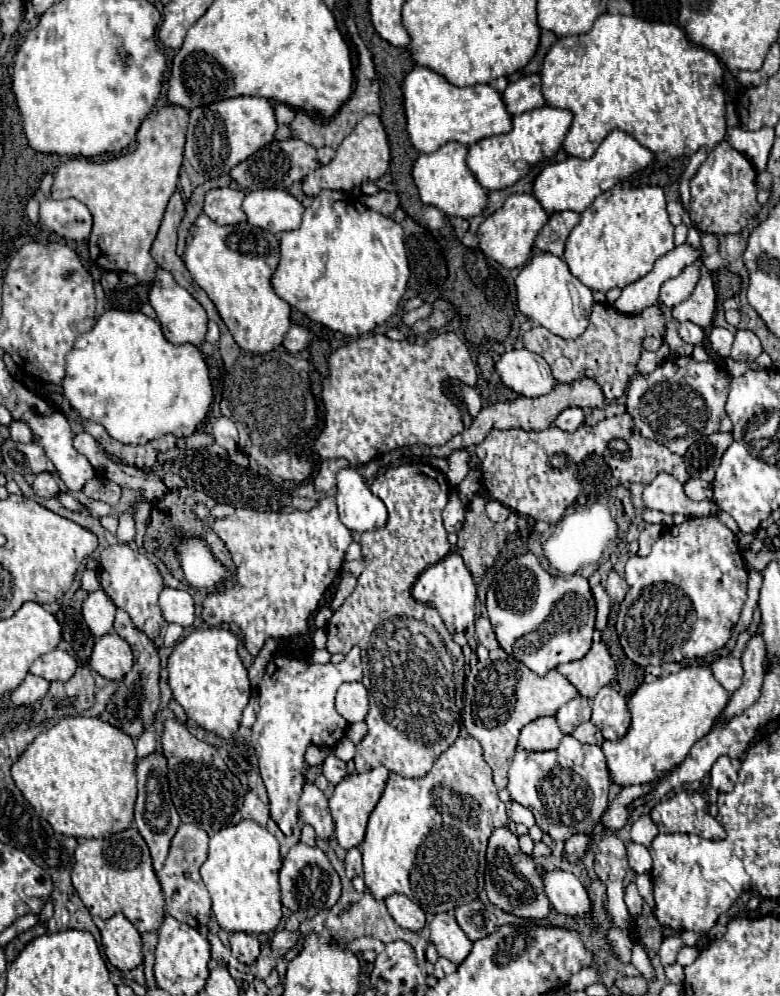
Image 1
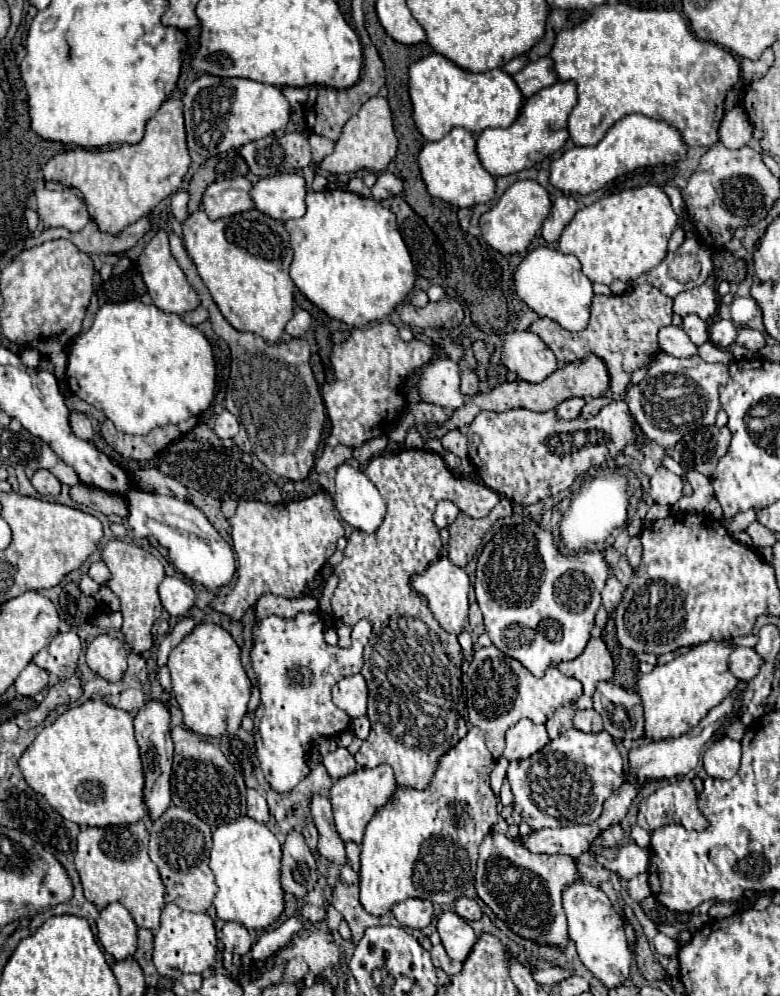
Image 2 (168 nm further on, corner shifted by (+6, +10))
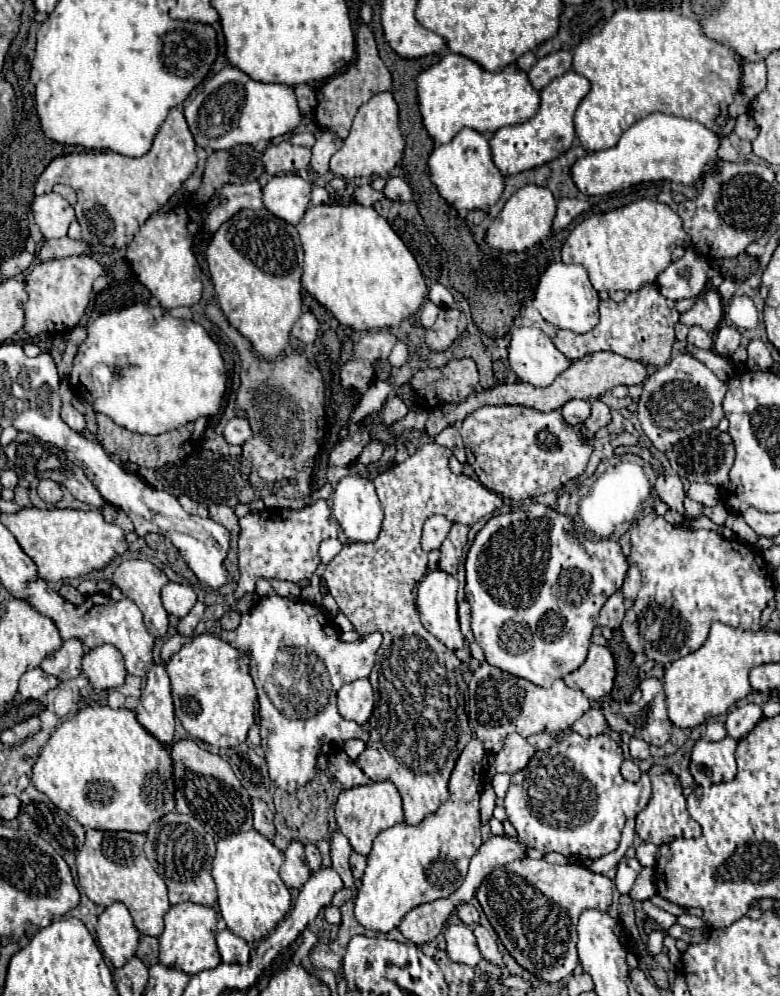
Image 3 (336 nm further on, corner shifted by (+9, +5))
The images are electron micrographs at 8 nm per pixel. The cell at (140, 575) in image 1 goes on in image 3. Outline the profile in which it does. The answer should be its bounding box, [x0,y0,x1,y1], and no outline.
[112,559,168,637]

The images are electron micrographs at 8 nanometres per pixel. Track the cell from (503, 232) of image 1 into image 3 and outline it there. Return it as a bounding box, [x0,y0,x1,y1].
[486,185,556,251]

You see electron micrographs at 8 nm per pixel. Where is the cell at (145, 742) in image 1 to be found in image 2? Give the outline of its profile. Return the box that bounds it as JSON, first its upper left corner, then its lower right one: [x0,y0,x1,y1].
[157,612,195,666]

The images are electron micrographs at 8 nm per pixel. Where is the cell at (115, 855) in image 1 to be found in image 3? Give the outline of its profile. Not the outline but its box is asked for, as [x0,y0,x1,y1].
[76,831,170,937]

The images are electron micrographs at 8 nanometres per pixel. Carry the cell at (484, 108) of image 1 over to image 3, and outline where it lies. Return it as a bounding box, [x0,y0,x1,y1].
[416,53,540,143]

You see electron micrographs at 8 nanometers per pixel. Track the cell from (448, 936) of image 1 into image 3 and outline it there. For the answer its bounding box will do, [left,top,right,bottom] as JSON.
[444,925,482,967]

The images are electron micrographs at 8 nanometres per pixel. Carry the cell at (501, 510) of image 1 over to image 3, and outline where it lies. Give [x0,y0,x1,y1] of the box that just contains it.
[324,443,502,825]

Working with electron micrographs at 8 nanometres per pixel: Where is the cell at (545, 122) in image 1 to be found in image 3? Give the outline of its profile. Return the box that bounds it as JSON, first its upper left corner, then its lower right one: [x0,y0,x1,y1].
[490,71,590,177]

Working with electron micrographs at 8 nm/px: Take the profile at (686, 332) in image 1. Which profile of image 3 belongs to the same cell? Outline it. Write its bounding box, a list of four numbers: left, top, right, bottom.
[688,327,712,349]

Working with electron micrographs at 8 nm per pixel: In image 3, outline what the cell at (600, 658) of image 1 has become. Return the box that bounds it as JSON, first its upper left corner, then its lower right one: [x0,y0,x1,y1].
[564,645,616,701]

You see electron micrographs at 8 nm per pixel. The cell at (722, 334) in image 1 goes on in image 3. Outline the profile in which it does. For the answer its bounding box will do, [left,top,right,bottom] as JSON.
[714,325,740,357]

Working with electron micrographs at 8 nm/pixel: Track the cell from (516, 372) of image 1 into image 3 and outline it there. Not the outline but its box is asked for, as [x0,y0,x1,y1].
[508,327,570,387]

